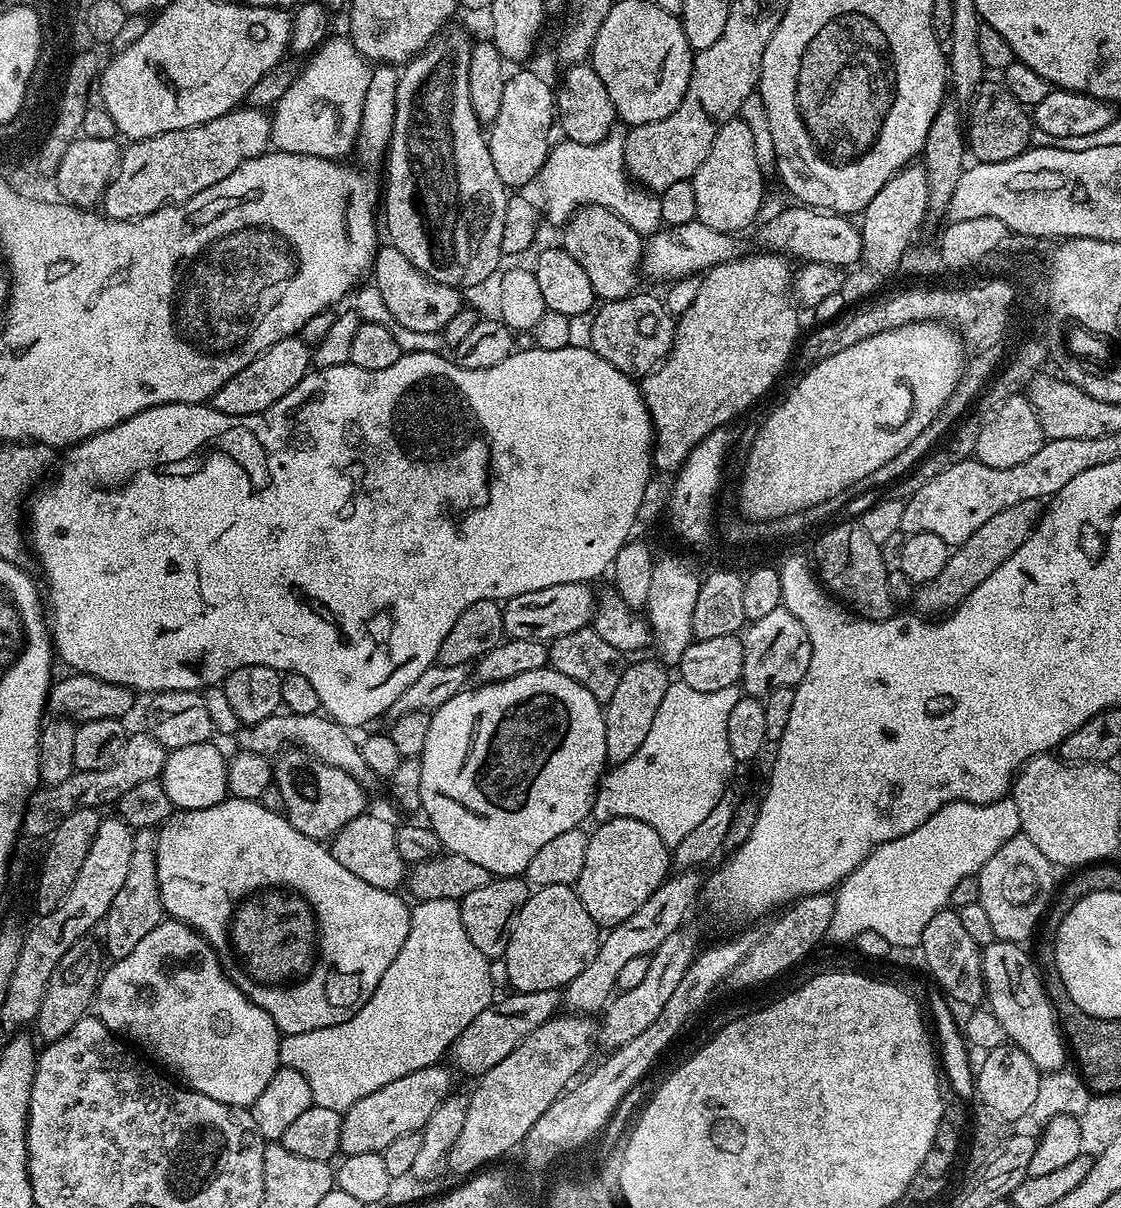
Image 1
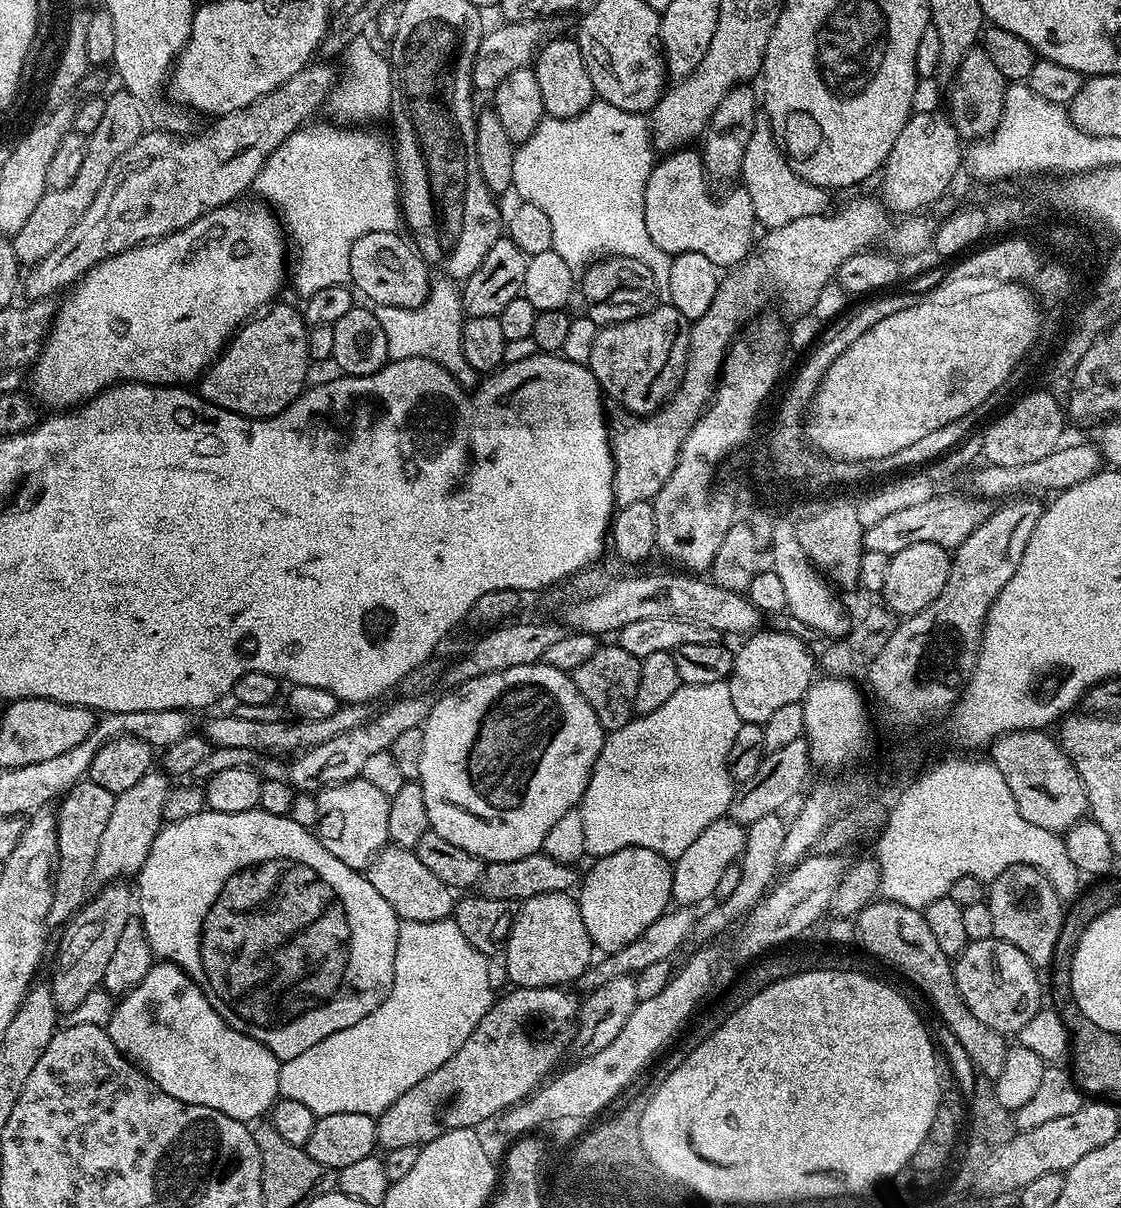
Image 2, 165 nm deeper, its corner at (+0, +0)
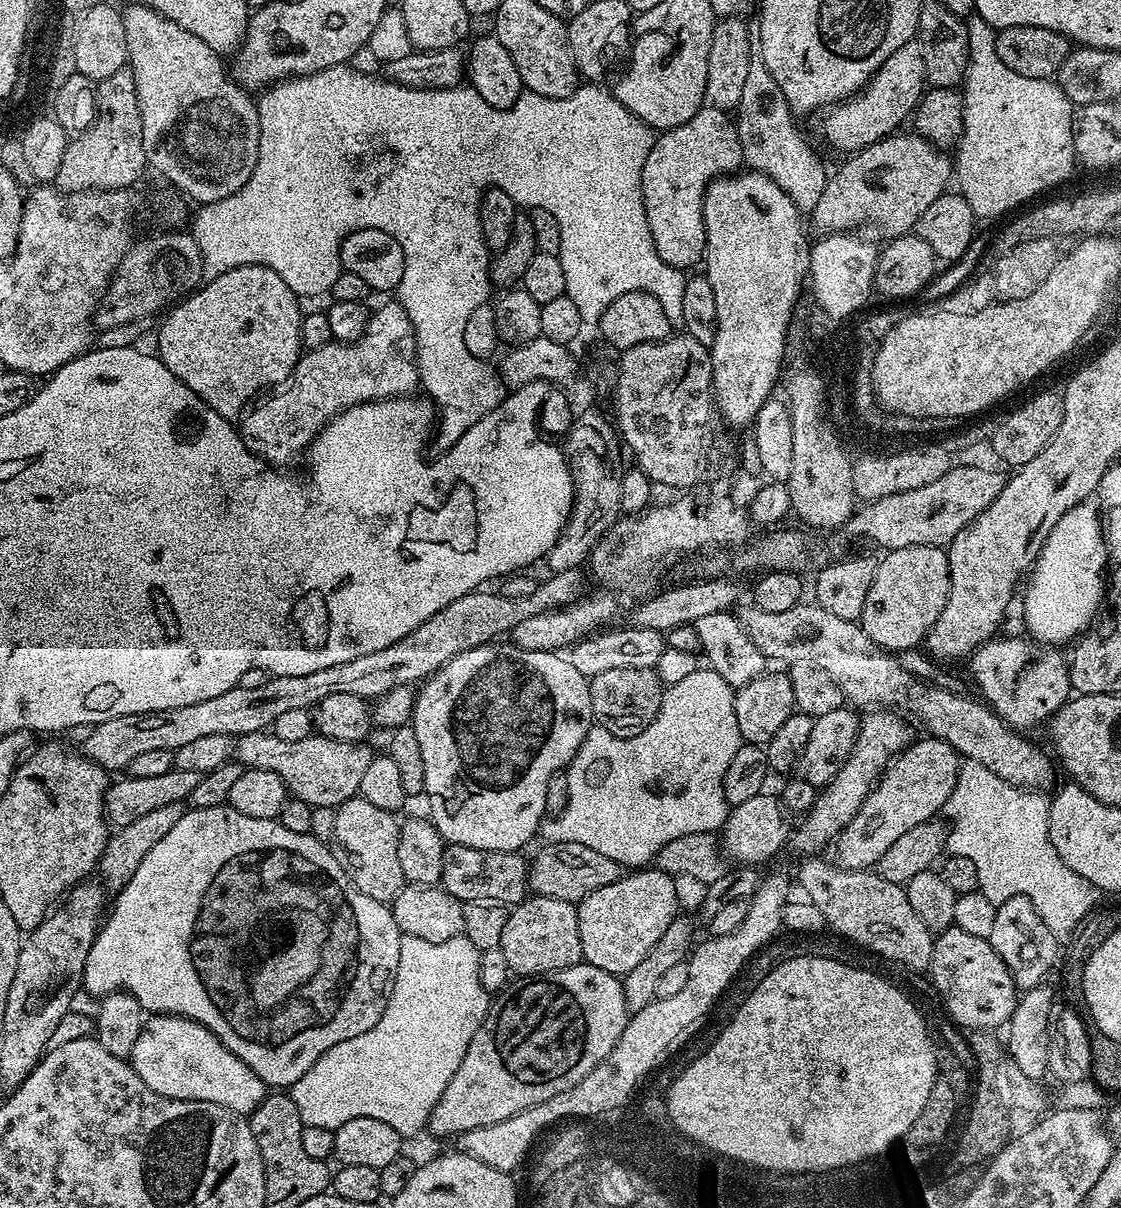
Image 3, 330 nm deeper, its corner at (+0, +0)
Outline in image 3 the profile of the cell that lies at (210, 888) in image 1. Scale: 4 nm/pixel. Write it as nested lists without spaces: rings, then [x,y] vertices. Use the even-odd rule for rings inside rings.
[[[227,806],[192,808],[185,811],[184,816],[178,818],[178,822],[174,822],[174,826],[170,826],[170,834],[166,834],[166,838],[162,838],[162,842],[158,842],[158,846],[154,846],[154,850],[150,850],[150,854],[146,854],[146,858],[142,858],[138,870],[134,870],[134,878],[130,878],[130,882],[126,882],[126,886],[119,889],[115,895],[114,903],[111,905],[100,931],[96,934],[96,941],[92,943],[86,954],[82,988],[85,993],[88,991],[90,995],[96,996],[95,998],[103,998],[110,992],[123,990],[130,993],[140,1003],[140,1007],[144,1009],[145,1013],[190,1018],[194,1022],[206,1026],[206,1030],[213,1032],[224,1043],[226,1050],[230,1050],[235,1056],[242,1058],[242,1062],[246,1062],[246,1066],[250,1066],[250,1070],[254,1070],[254,1074],[258,1074],[258,1078],[262,1078],[262,1082],[269,1089],[288,1090],[291,1089],[294,1082],[298,1082],[298,1078],[302,1078],[302,1074],[306,1074],[310,1070],[310,1066],[314,1066],[314,1062],[318,1062],[318,1058],[322,1058],[322,1054],[326,1054],[326,1050],[330,1050],[330,1046],[338,1046],[338,1042],[347,1042],[349,1038],[358,1038],[358,1034],[366,1034],[366,1030],[370,1030],[370,1026],[374,1026],[374,1022],[378,1022],[382,1018],[392,993],[395,976],[398,974],[401,935],[398,922],[392,917],[391,907],[385,901],[375,900],[362,894],[362,890],[358,890],[354,886],[354,882],[346,874],[344,867],[341,866],[337,853],[325,841],[318,840],[311,834],[294,834],[294,830],[286,830],[286,826],[282,826],[279,819],[249,818],[248,815],[238,814],[238,810]]]

